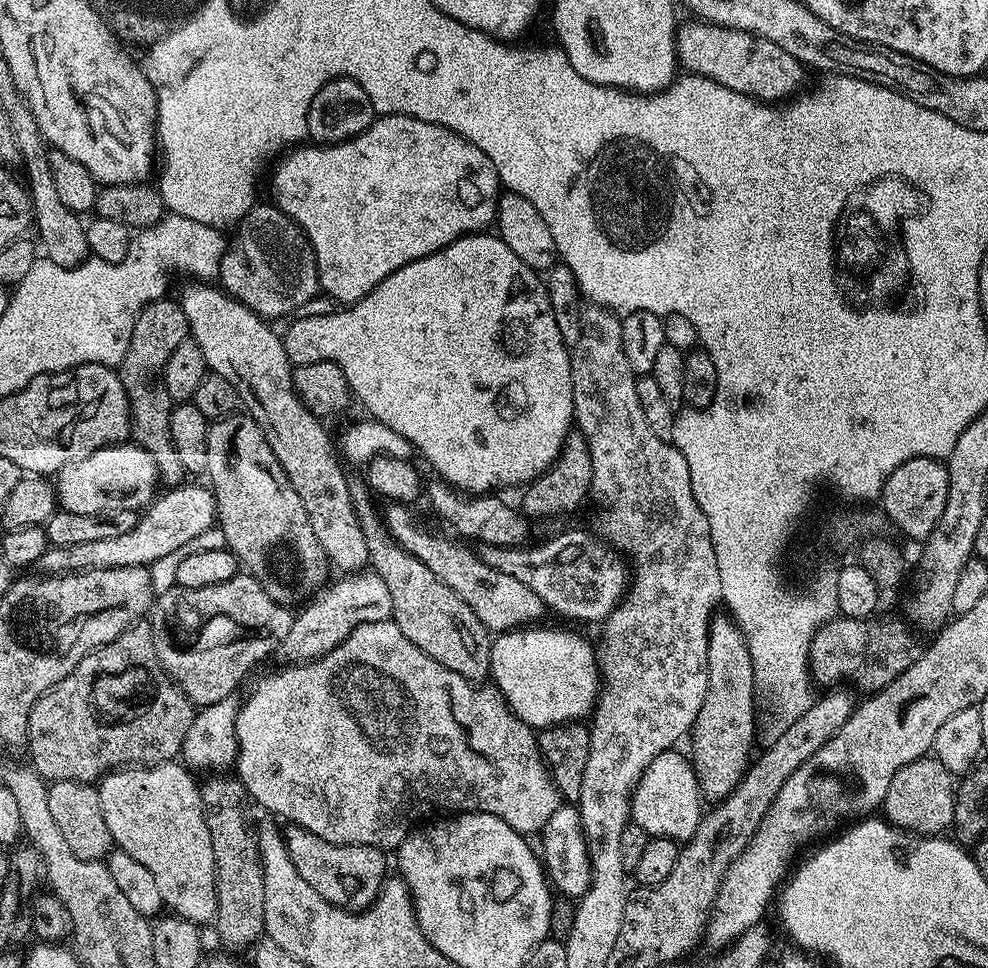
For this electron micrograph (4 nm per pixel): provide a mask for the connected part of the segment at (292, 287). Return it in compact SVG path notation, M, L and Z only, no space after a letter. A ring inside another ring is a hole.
M257 203L235 227L234 242L227 243L223 258L220 259L218 280L228 295L243 302L264 319L275 320L288 313L295 313L299 307L317 297L320 292L319 276L315 252L301 229L275 203L267 203Z

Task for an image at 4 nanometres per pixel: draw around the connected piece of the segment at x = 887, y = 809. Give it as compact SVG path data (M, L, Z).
M935 755L919 756L914 762L906 762L898 774L890 781L890 790L886 790L886 798L882 805L883 819L901 828L904 832L911 832L921 838L939 836L947 833L953 827L954 802L956 789L949 765L937 760Z

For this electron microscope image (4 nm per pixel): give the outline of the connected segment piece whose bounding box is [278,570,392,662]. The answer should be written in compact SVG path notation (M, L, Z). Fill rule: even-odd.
M361 570L333 579L327 586L319 589L311 597L312 604L297 611L292 618L290 634L282 638L278 652L288 662L307 662L324 656L338 646L352 631L366 622L382 622L392 615L390 590L386 590L386 582L378 578L371 570Z

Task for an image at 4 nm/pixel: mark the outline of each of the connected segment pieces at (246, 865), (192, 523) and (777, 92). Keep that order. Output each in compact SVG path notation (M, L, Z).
M212 774L208 781L203 781L200 784L200 797L202 798L202 806L204 807L204 813L206 814L206 826L210 826L210 843L214 846L214 858L216 859L216 919L214 921L214 927L216 932L220 935L220 940L229 949L232 948L244 948L256 943L261 936L265 935L264 930L264 875L262 874L262 868L260 866L260 850L256 846L256 838L254 835L254 828L248 825L248 812L244 809L244 800L246 801L246 793L244 791L244 783L232 774Z
M181 482L164 490L168 492L161 491L146 511L137 515L134 527L126 530L126 534L114 534L114 538L97 538L94 542L78 542L78 546L49 546L39 560L39 567L48 574L63 574L118 566L150 566L158 562L158 558L175 557L181 550L195 545L195 540L203 532L211 528L213 531L217 523L216 498L211 487L203 483L188 483Z
M695 18L689 21L676 29L676 58L685 73L705 76L738 94L765 102L787 101L805 87L804 65L786 54L782 46L774 46L774 42L766 42L766 38L758 38L746 30L730 30Z

